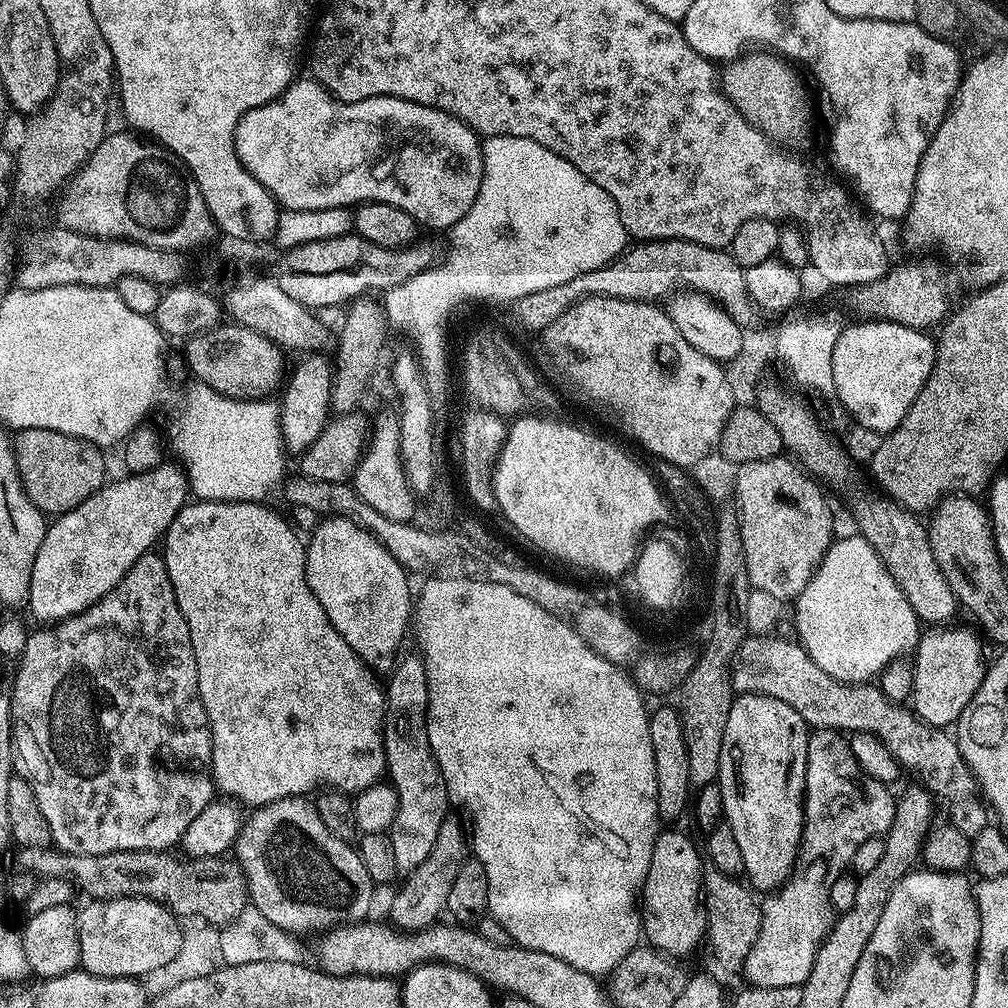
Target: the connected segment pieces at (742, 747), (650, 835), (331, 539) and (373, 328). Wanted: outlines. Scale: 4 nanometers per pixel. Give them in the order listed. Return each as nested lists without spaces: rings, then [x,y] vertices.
[[[746,692],[737,695],[730,706],[722,734],[718,783],[724,807],[723,819],[730,830],[734,830],[734,838],[742,850],[743,875],[753,889],[779,889],[792,875],[804,829],[804,779],[809,735],[810,729],[802,714],[786,706],[786,702],[778,702],[778,698]]]
[[[428,578],[425,580],[428,581],[425,582],[424,589],[421,592],[419,589],[418,592],[418,620],[420,616],[420,622],[416,630],[420,634],[421,649],[419,648],[419,651],[424,657],[426,674],[428,675],[428,737],[430,738],[430,746],[434,750],[434,758],[437,762],[466,762],[466,764],[472,764],[472,766],[456,766],[456,768],[466,768],[466,770],[472,768],[472,772],[454,774],[454,778],[458,778],[456,782],[450,780],[450,774],[448,774],[447,778],[446,774],[442,774],[442,778],[446,782],[449,805],[454,806],[454,798],[456,796],[466,796],[466,800],[468,800],[468,806],[465,811],[466,816],[472,819],[470,852],[474,859],[482,862],[482,866],[486,870],[486,878],[488,879],[488,910],[491,919],[497,920],[502,925],[506,930],[509,941],[513,945],[529,948],[530,950],[538,950],[542,954],[550,954],[554,958],[562,958],[562,962],[566,962],[570,966],[574,966],[591,976],[597,978],[607,977],[619,966],[622,958],[626,958],[626,954],[630,954],[641,943],[642,912],[638,907],[638,893],[643,889],[646,882],[646,870],[650,870],[650,854],[654,854],[654,842],[662,828],[660,811],[656,801],[658,782],[654,774],[654,746],[650,746],[650,726],[648,725],[650,712],[649,709],[644,709],[643,698],[645,699],[645,697],[637,685],[637,689],[632,685],[632,680],[624,673],[627,671],[623,667],[612,664],[606,658],[602,658],[569,624],[564,624],[558,617],[551,616],[546,610],[542,610],[542,606],[530,602],[530,598],[522,598],[522,594],[514,594],[514,590],[510,590],[510,586],[498,586],[497,584],[487,584],[486,582],[469,579]]]
[[[324,518],[311,529],[306,540],[306,582],[322,602],[322,610],[326,610],[326,618],[346,638],[346,646],[358,654],[358,658],[367,668],[377,674],[391,673],[396,667],[400,643],[404,640],[404,631],[408,628],[408,619],[414,616],[414,588],[408,585],[409,573],[390,554],[380,542],[373,539],[368,532],[354,526],[349,520]]]
[[[357,298],[351,301],[347,309],[348,317],[344,320],[344,329],[340,332],[340,345],[336,348],[336,360],[334,356],[334,367],[332,370],[332,389],[330,390],[330,408],[333,413],[345,414],[355,412],[361,406],[360,399],[364,396],[364,391],[368,388],[368,383],[372,380],[372,375],[376,372],[376,367],[380,364],[380,355],[384,352],[384,342],[390,333],[388,315],[384,312],[383,303],[376,298]]]

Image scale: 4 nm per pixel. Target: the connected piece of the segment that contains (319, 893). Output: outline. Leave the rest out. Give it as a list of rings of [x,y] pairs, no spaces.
[[[287,796],[269,804],[261,804],[253,812],[256,813],[249,820],[247,817],[247,820],[241,825],[240,834],[234,845],[234,859],[244,872],[246,879],[248,879],[251,907],[257,908],[262,914],[266,914],[266,918],[270,918],[270,922],[274,922],[274,926],[293,934],[301,934],[300,932],[325,932],[325,934],[328,934],[341,926],[359,924],[369,919],[368,911],[372,908],[374,885],[370,874],[366,874],[366,866],[362,866],[359,851],[349,841],[334,835],[326,828],[326,823],[322,822],[316,805],[311,799],[308,801],[308,798],[304,796]]]

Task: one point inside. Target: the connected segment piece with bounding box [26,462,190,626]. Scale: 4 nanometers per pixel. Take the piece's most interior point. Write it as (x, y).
(85, 552)

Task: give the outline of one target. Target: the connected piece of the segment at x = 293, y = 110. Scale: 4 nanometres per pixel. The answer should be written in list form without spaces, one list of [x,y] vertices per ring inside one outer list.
[[[311,78],[297,79],[278,98],[242,114],[236,127],[236,153],[242,166],[246,166],[246,170],[250,170],[250,174],[254,174],[254,178],[258,178],[258,182],[262,182],[266,191],[272,193],[272,197],[275,198],[281,209],[290,212],[330,210],[331,208],[359,206],[365,202],[382,202],[390,206],[398,206],[398,210],[406,210],[406,214],[413,216],[417,225],[424,227],[425,224],[428,228],[444,228],[444,230],[452,229],[464,217],[466,210],[470,210],[470,206],[474,206],[474,198],[478,194],[484,173],[484,150],[481,137],[473,132],[471,126],[464,123],[460,117],[451,116],[450,113],[444,112],[440,108],[422,106],[418,102],[409,100],[400,100],[396,96],[371,96],[362,102],[342,102],[335,100],[331,92],[325,90]]]

